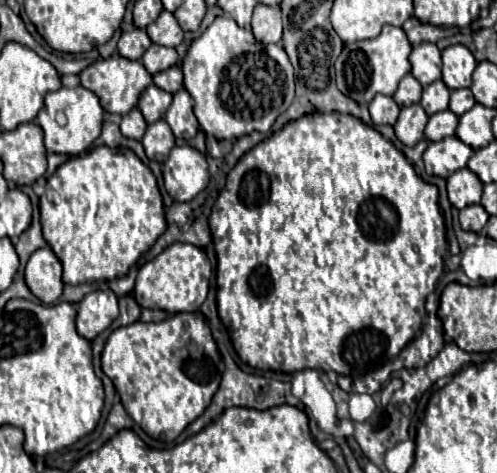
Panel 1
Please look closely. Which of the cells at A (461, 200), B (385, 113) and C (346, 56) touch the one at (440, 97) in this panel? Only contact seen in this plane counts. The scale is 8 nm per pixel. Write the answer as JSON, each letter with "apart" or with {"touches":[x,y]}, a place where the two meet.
{"A":"apart","B":"apart","C":"apart"}

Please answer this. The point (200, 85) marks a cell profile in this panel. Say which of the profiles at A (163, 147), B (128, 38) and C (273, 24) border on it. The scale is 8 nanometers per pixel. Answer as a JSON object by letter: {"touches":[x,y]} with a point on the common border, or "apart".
{"A":"apart","B":"apart","C":{"touches":[260,42]}}

